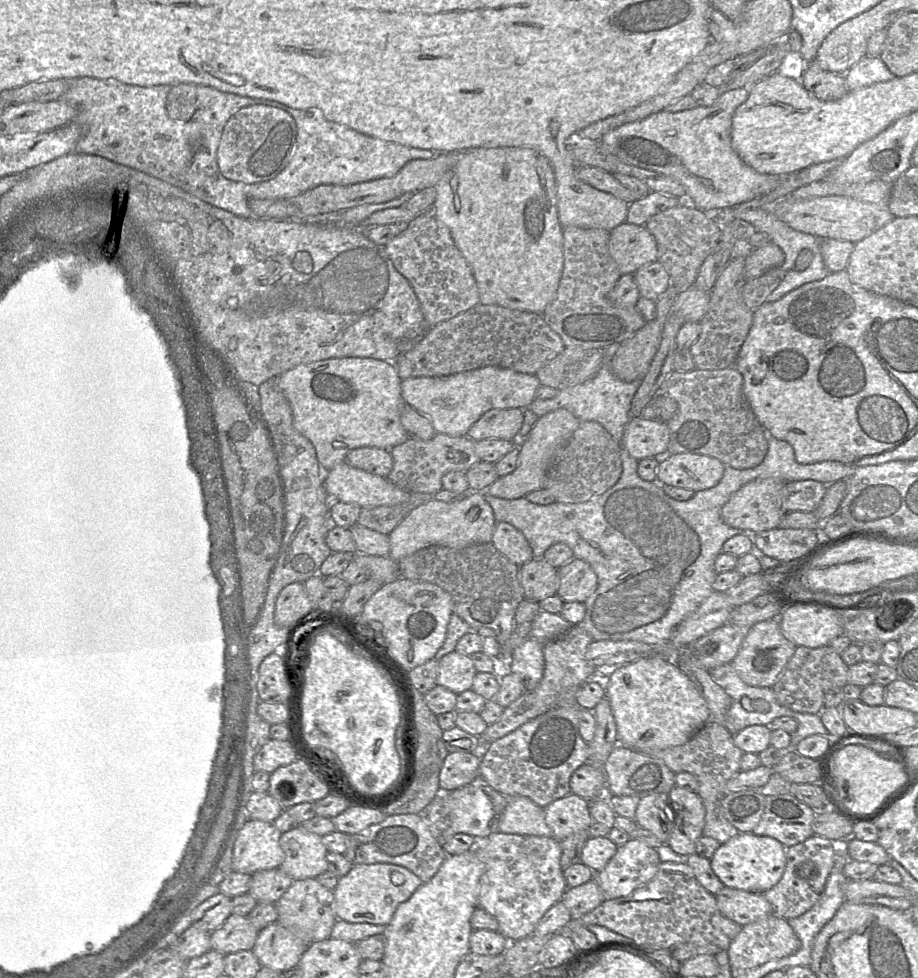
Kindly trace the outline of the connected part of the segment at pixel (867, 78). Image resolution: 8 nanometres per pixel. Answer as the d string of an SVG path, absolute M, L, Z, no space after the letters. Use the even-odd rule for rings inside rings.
M865 56L852 66L844 77L850 92L875 83L890 81L896 76L879 56Z

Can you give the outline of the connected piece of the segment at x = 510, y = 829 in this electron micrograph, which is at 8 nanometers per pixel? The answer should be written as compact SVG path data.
M524 796L508 797L508 803L500 817L501 833L553 837L545 821L544 808Z

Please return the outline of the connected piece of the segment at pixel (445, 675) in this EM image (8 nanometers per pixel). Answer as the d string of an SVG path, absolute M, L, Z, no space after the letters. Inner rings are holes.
M454 650L438 660L437 685L458 695L472 689L476 673L471 657Z

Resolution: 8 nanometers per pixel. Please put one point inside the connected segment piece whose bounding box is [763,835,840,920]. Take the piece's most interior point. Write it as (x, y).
(808, 864)

